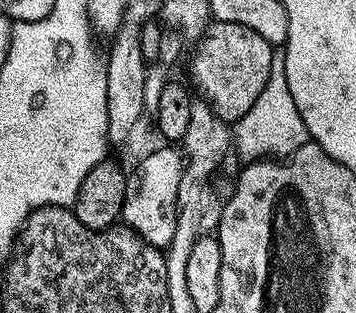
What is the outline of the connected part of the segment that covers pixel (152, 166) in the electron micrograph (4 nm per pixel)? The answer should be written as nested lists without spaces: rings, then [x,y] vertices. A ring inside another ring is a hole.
[[[162,146],[150,152],[138,168],[138,181],[126,193],[121,219],[127,227],[134,229],[146,243],[154,248],[165,249],[172,242],[178,225],[178,191],[184,171],[184,156],[174,146]]]

